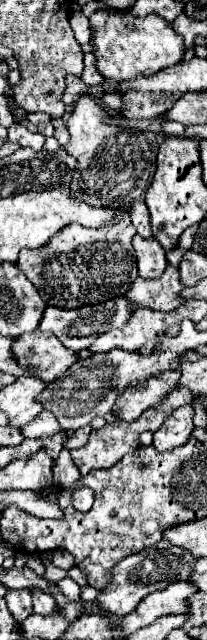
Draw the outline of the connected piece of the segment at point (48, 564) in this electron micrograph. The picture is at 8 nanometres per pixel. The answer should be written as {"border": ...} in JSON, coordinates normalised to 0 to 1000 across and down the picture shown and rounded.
{"border":[[[198,866],[198,875],[208,875],[208,881],[217,881],[217,903],[227,903],[227,906],[275,909],[275,906],[295,906],[324,900],[324,892],[275,888],[227,866]]]}

